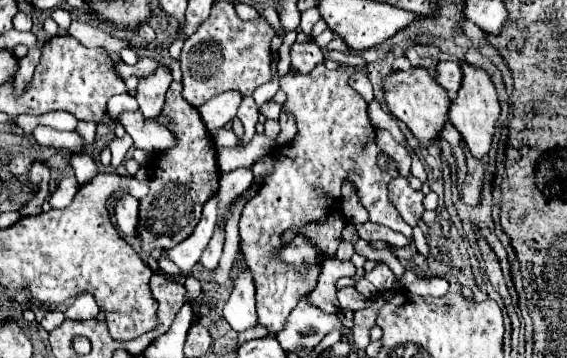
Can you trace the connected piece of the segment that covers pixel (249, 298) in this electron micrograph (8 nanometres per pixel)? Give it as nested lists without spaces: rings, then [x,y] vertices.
[[[244,265],[244,271],[240,271],[232,281],[232,293],[224,307],[224,319],[234,331],[244,331],[258,323],[256,301],[254,301],[254,281],[246,265]]]

